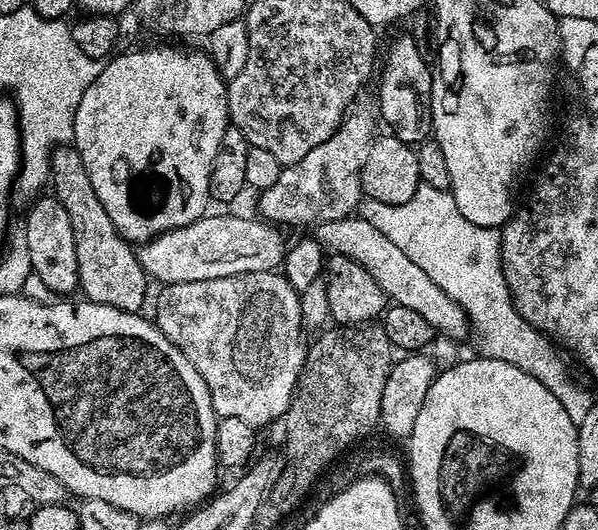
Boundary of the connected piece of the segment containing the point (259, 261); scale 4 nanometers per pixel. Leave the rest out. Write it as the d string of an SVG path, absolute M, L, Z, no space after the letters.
M204 215L198 221L189 223L185 227L177 227L173 231L154 237L138 250L139 262L148 278L159 280L163 285L173 283L193 283L201 279L221 279L229 275L242 273L269 273L278 270L284 262L284 257L289 248L288 242L283 242L283 237L274 224L262 219L251 217L211 217Z

